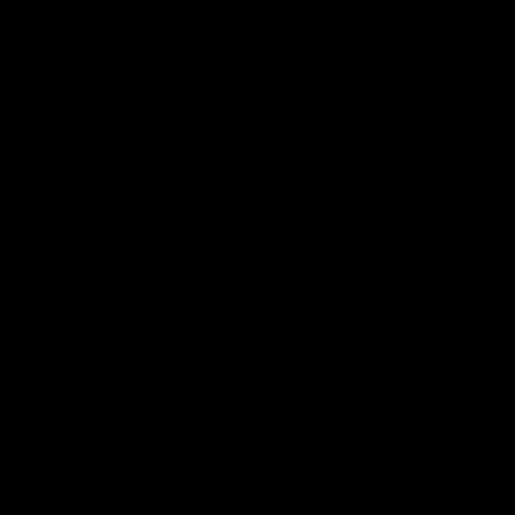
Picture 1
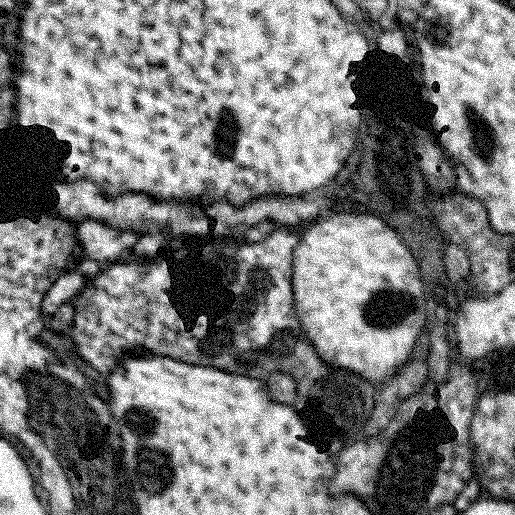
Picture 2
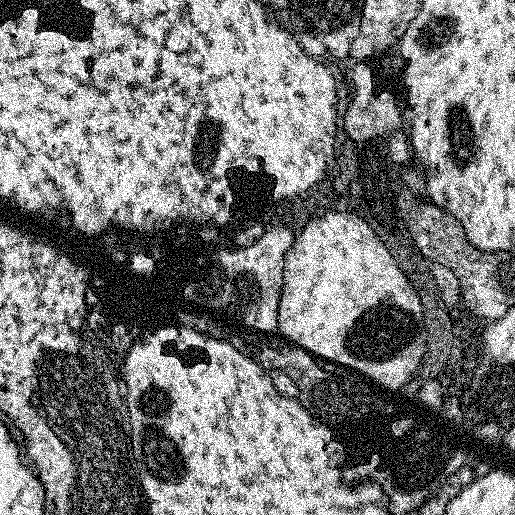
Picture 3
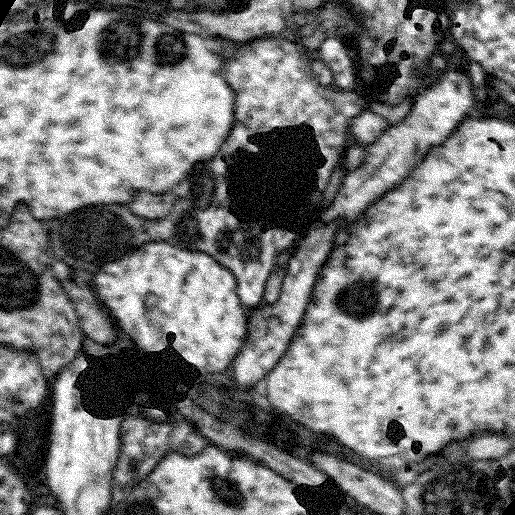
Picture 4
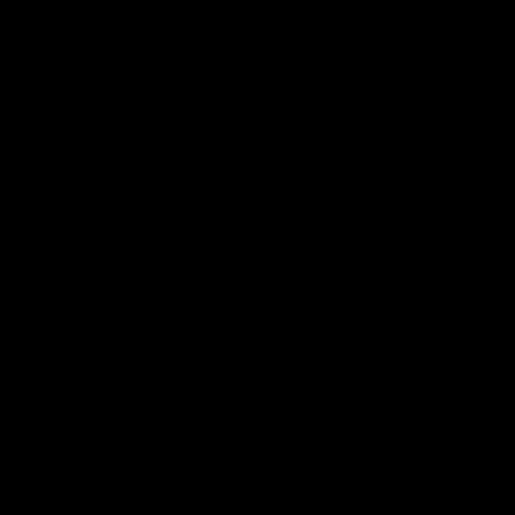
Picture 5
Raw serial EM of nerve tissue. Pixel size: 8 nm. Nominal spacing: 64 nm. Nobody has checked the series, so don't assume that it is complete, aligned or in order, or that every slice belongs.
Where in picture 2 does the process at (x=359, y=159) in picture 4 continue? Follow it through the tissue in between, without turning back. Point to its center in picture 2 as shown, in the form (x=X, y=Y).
(x=148, y=246)

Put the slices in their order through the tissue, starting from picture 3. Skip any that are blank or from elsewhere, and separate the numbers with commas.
3, 2, 4

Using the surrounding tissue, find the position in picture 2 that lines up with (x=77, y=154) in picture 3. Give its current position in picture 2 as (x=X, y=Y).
(x=100, y=130)

